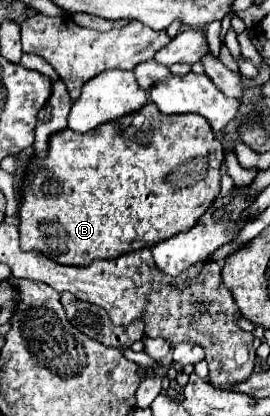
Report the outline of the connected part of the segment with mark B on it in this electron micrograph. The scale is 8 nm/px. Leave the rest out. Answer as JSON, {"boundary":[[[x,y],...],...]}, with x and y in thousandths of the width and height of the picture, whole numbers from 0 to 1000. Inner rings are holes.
{"boundary":[[[570,248],[533,252],[519,267],[474,272],[430,291],[378,296],[348,315],[326,315],[326,320],[281,320],[267,310],[215,315],[178,339],[178,368],[156,382],[156,401],[119,397],[89,425],[74,502],[67,502],[74,589],[89,603],[148,603],[156,613],[170,613],[193,627],[230,632],[230,637],[333,637],[356,623],[430,623],[459,608],[489,608],[489,603],[526,599],[526,594],[556,594],[585,579],[607,579],[615,570],[637,570],[652,560],[689,555],[704,541],[719,541],[748,522],[748,512],[763,512],[763,502],[785,493],[785,483],[815,464],[815,397],[822,397],[822,387],[830,387],[822,344],[807,339],[800,320],[778,310],[770,291],[748,276],[726,276],[726,272],[607,276],[585,267],[585,257]]]}

